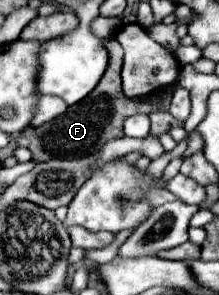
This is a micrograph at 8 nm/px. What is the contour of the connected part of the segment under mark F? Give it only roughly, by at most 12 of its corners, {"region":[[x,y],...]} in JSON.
{"region":[[104,44],[110,64],[86,100],[16,136],[32,162],[80,158],[124,136],[128,116],[156,112],[162,98],[122,92],[122,46]]}

